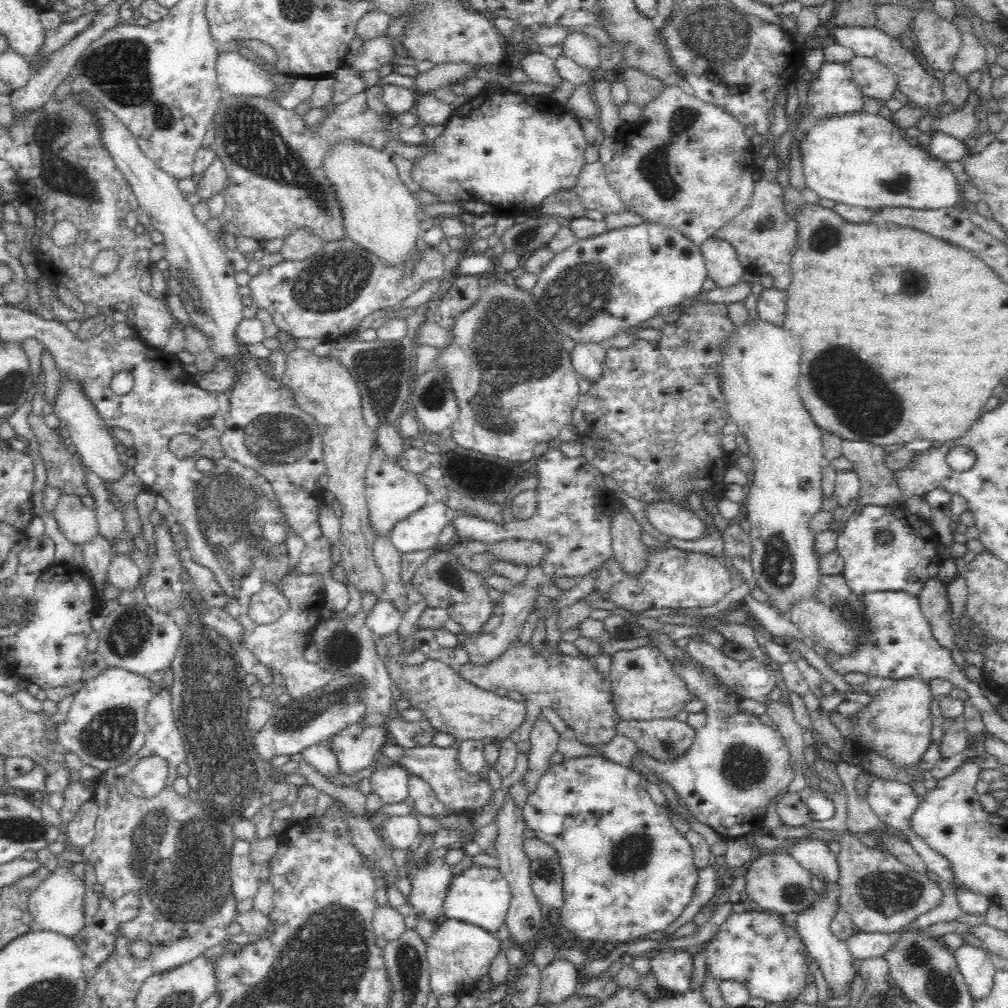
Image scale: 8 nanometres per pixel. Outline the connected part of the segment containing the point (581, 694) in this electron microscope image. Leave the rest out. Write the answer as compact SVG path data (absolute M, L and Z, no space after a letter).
M516 640L508 651L488 666L472 666L466 662L458 667L458 673L484 690L496 691L503 687L518 691L526 698L525 719L509 736L515 744L529 740L541 708L552 708L574 730L575 738L584 744L599 745L617 733L615 720L618 714L611 702L610 680L602 676L588 657L559 653L548 646L536 653L530 643L522 644Z

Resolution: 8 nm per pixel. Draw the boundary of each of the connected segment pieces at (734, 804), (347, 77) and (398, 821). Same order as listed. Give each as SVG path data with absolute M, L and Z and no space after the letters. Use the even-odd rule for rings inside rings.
M677 660L675 664L680 677L684 677L684 681L688 683L688 689L694 691L696 698L704 703L706 726L695 730L692 744L684 754L676 758L660 759L652 757L652 754L646 753L644 749L638 749L631 758L630 770L640 774L646 782L666 782L676 793L680 804L691 814L692 819L711 827L718 836L729 839L738 835L740 831L745 831L747 826L752 826L756 818L764 820L766 807L788 792L796 768L779 731L763 724L756 715L740 711L738 702L741 699L738 694L724 683L715 682L716 676L713 676L714 672L711 669L707 667L706 672L701 672L691 664L679 664Z
M338 67L334 71L334 92L322 112L321 122L325 122L338 104L346 102L350 97L365 90L362 79L362 75L350 67Z
M415 815L390 816L384 823L386 841L394 849L408 851L414 840L419 838L420 828Z

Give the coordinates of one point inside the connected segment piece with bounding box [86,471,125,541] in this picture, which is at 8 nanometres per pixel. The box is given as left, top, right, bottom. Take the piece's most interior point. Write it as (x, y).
(111, 523)

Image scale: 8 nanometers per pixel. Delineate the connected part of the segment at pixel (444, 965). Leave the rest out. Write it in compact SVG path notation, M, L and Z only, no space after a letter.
M443 919L437 925L433 935L427 942L427 959L429 962L429 976L431 981L432 996L437 999L446 994L458 996L460 990L472 990L477 980L489 974L489 966L494 957L505 947L496 933L487 931L484 927L471 923L462 922L456 919Z

